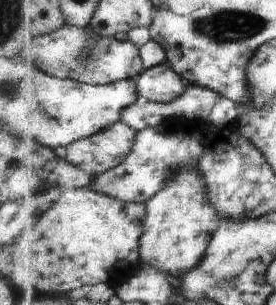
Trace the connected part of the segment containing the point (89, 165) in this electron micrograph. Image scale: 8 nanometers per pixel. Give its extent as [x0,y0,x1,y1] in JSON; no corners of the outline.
[63,121,138,177]

